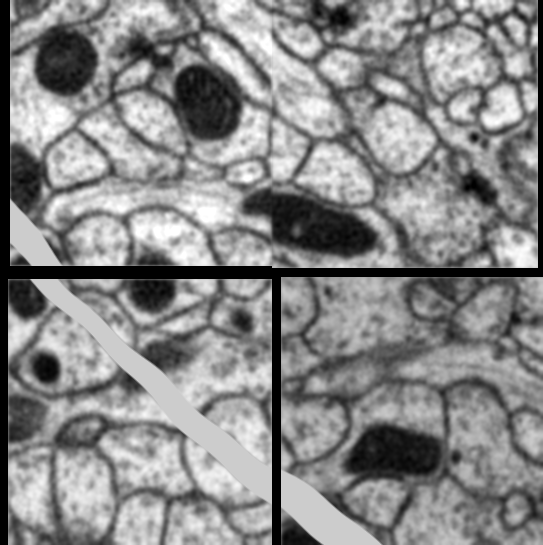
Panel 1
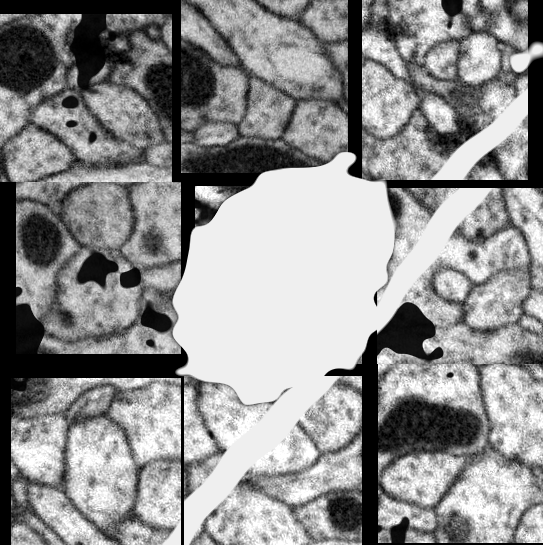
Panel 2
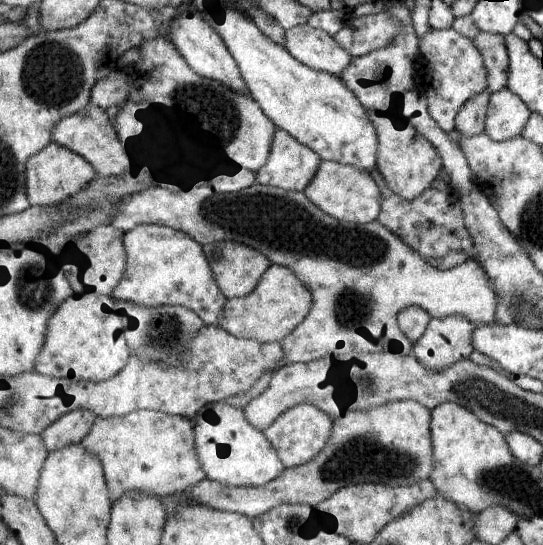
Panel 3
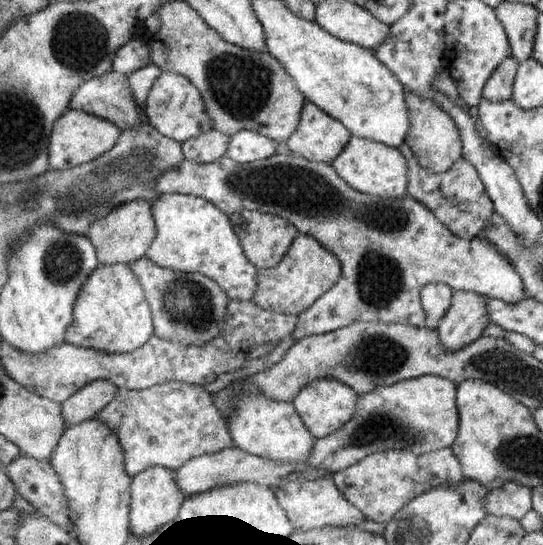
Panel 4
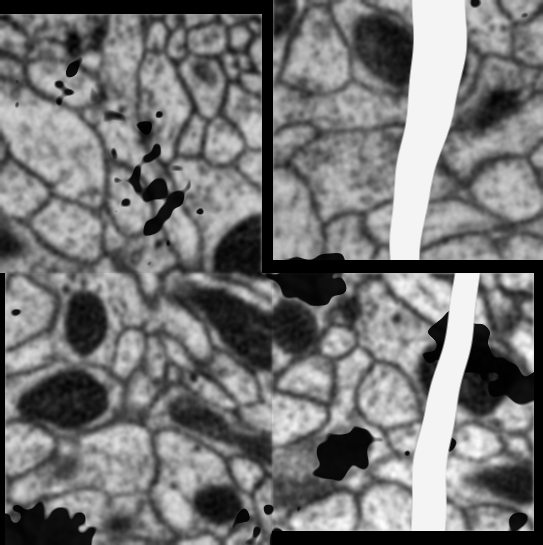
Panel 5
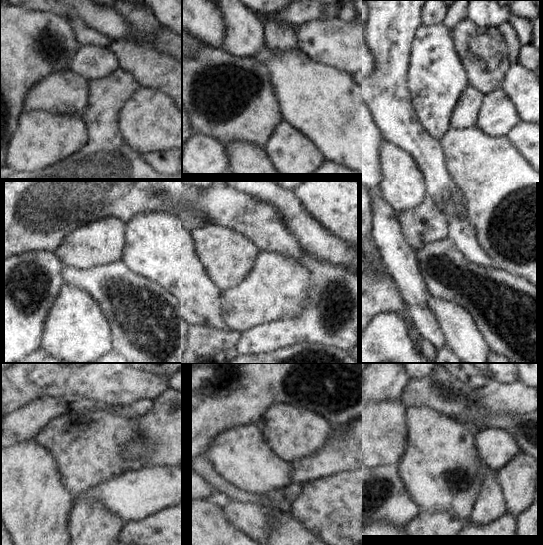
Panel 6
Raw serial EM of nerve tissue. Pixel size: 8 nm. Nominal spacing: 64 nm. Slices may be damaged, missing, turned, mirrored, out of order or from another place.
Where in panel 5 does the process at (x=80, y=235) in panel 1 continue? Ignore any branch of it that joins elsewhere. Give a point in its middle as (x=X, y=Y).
(x=334, y=520)

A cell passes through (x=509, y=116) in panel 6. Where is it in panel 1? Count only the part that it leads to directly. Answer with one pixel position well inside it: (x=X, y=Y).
(x=503, y=110)

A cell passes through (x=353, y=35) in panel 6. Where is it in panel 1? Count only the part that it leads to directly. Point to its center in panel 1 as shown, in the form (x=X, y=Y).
(x=301, y=38)

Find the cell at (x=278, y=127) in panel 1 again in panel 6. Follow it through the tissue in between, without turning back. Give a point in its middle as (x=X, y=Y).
(x=295, y=154)

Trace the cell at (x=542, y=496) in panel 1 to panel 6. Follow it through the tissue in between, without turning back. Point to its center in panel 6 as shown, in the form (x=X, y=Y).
(x=442, y=470)

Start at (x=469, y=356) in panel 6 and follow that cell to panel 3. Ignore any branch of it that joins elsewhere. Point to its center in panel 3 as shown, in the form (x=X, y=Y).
(x=361, y=276)

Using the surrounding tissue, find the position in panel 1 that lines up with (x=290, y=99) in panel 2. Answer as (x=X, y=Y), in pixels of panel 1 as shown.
(x=309, y=143)

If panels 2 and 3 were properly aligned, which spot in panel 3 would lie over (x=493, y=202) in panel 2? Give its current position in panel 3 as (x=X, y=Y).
(x=462, y=239)

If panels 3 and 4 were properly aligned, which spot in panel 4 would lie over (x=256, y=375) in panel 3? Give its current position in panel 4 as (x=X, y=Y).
(x=279, y=346)

